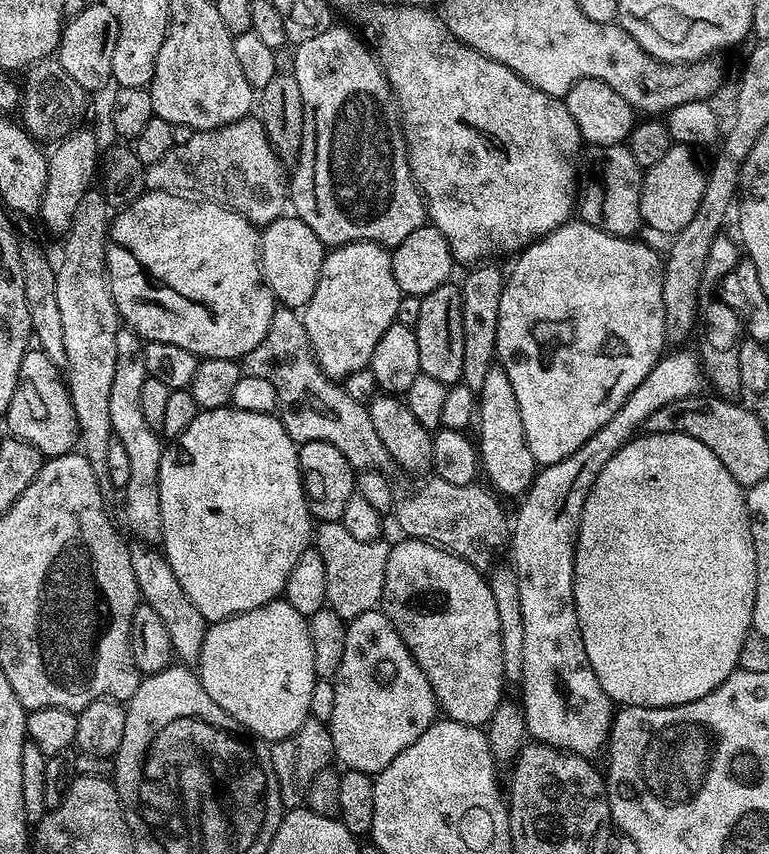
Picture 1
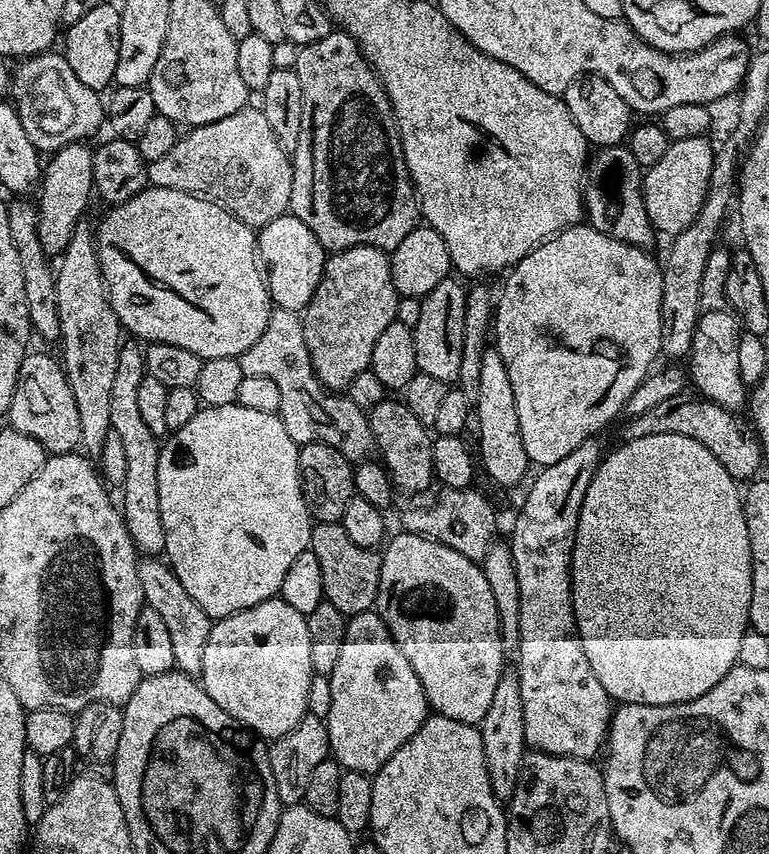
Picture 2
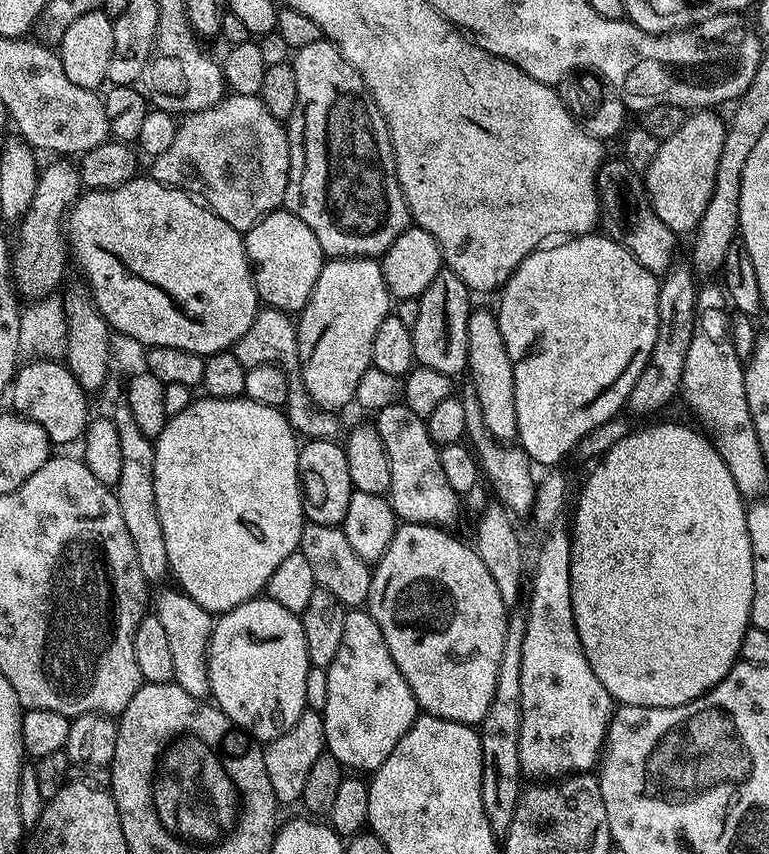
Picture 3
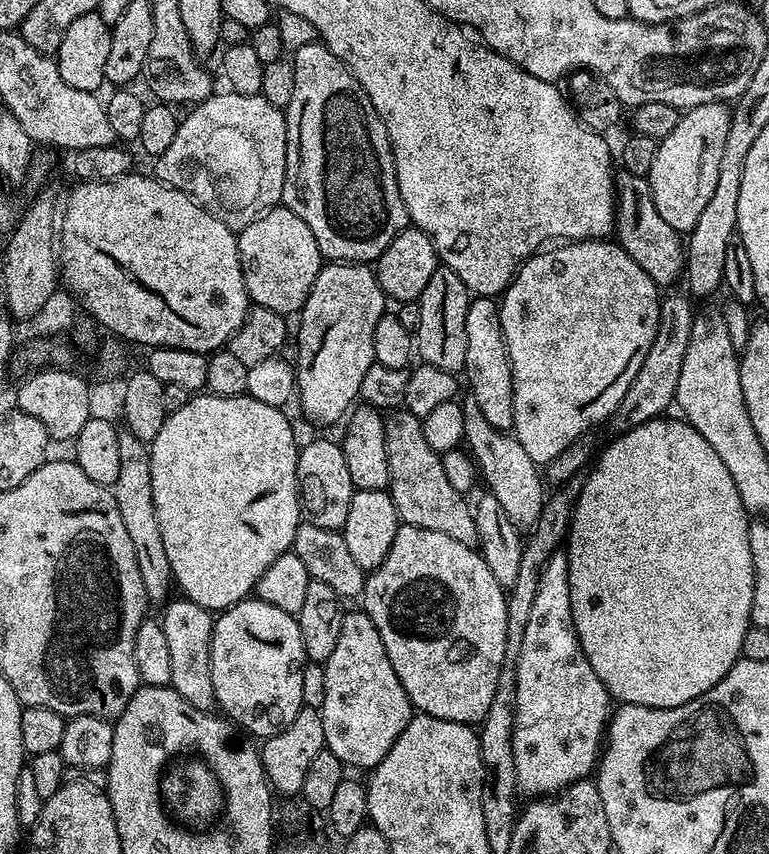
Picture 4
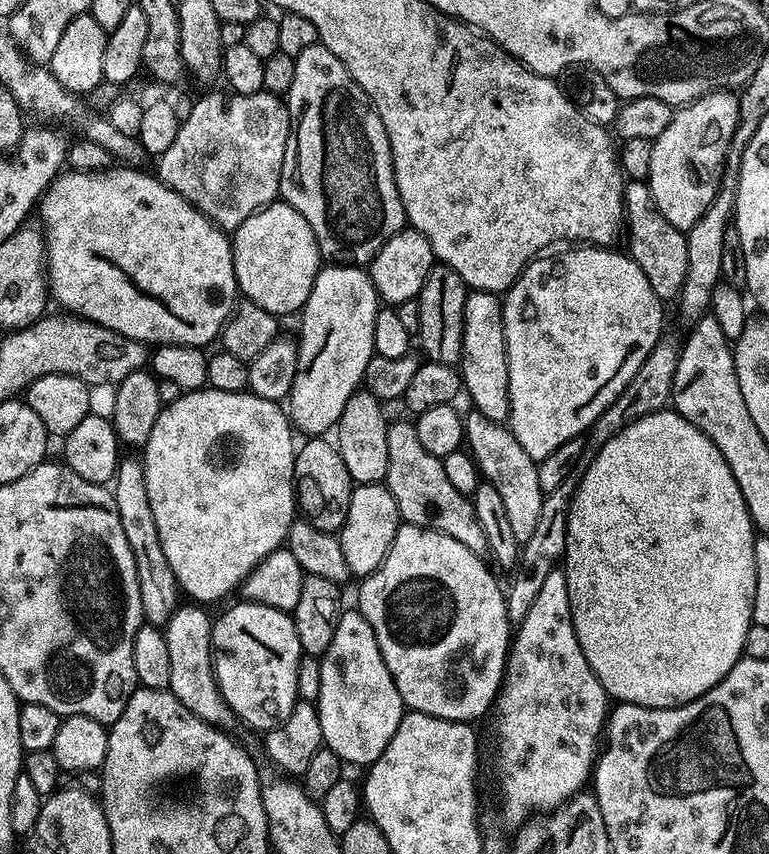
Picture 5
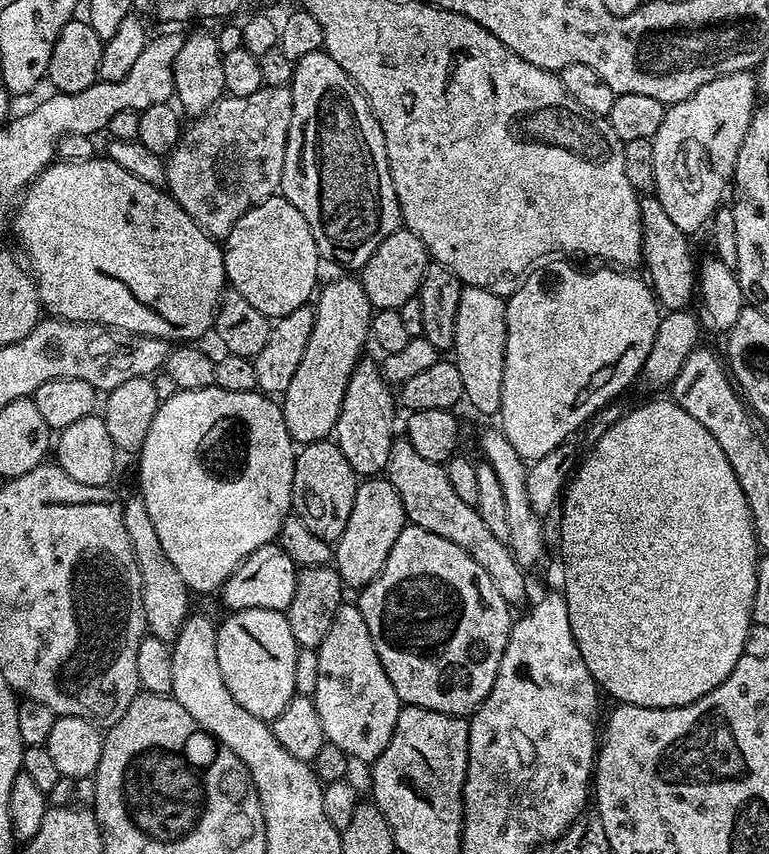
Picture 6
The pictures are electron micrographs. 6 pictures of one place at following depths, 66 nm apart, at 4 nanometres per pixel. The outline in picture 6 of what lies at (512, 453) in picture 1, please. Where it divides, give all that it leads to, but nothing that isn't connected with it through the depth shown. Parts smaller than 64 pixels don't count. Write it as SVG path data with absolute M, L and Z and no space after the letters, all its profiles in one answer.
M464 286L458 298L454 320L453 344L450 349L462 376L465 401L469 401L484 416L495 417L502 402L502 374L506 362L506 300L490 290Z

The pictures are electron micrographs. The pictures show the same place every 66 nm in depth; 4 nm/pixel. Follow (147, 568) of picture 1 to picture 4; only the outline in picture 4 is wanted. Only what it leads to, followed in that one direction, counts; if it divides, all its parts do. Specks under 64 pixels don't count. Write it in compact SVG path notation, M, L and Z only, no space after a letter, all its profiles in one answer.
M187 598L169 599L163 605L162 623L166 634L166 646L170 650L171 688L190 706L212 710L217 707L212 681L212 626L214 616L209 609L198 606Z

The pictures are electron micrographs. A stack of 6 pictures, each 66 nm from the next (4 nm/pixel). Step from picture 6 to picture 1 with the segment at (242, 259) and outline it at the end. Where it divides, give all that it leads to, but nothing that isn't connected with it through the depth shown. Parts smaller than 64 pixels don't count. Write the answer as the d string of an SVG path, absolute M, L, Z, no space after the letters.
M283 216L265 225L261 233L261 268L265 283L272 289L273 296L283 306L302 310L313 297L326 246L314 230L295 216Z

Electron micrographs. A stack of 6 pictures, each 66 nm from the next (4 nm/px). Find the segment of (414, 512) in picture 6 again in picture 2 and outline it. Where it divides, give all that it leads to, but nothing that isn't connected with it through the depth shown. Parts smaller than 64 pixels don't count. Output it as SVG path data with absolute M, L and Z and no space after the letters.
M385 398L368 412L370 430L376 439L378 452L384 455L382 464L393 485L404 492L424 492L434 484L432 468L433 437L429 425L423 424L411 413L403 399Z

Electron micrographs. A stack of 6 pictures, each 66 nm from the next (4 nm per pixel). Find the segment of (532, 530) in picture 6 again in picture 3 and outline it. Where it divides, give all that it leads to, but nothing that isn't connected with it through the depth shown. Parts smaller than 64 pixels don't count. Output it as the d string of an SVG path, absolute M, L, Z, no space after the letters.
M471 378L464 380L464 385L459 385L458 397L463 407L463 413L466 416L466 436L474 449L474 455L482 469L483 475L488 475L488 480L492 483L492 488L496 491L495 499L508 509L509 513L516 512L531 513L534 502L536 501L537 477L532 477L534 471L528 456L524 451L514 448L508 450L499 441L493 439L490 430L482 422L482 406L478 403L478 390L474 390L474 382Z

